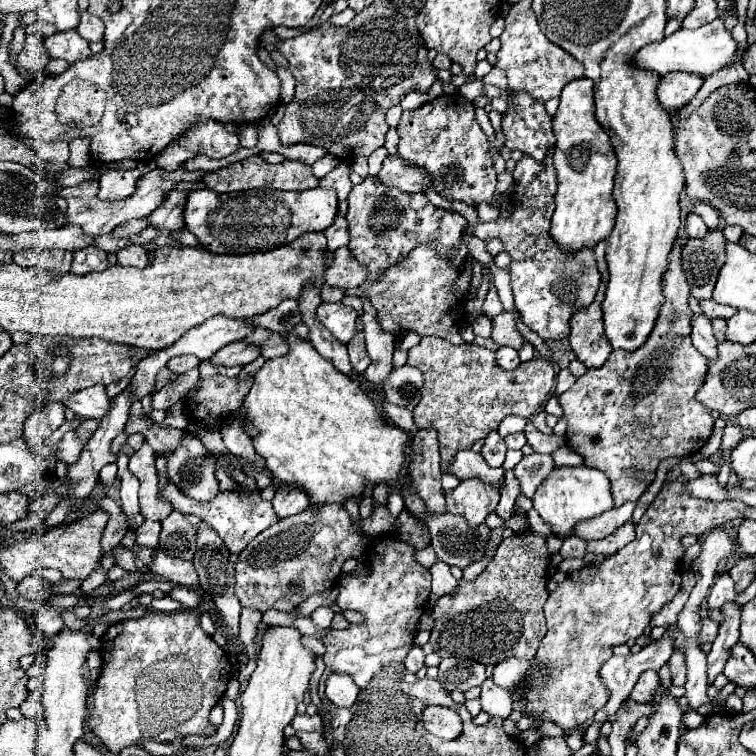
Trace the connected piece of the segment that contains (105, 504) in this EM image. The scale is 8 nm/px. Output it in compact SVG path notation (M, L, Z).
M105 496L101 500L101 508L109 514L109 524L107 524L107 530L103 536L103 550L113 550L127 532L127 516L123 514L121 506L115 500L111 500L109 496Z

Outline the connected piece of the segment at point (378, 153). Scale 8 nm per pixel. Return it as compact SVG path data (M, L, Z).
M385 147L378 148L368 157L369 176L377 176L381 169L383 160L387 157L388 152Z

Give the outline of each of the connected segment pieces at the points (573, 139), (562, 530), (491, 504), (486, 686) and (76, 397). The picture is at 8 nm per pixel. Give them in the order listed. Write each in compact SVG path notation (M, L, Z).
M589 78L569 82L561 92L561 104L553 118L553 132L557 138L553 164L557 170L559 190L549 232L563 252L577 252L585 246L595 248L611 234L617 216L617 204L611 196L617 158L609 136L595 120L593 86Z
M555 466L551 474L543 480L543 484L537 488L533 496L533 508L539 512L545 524L551 526L553 534L559 538L567 538L573 532L573 526L579 520L595 518L607 510L613 508L611 498L611 484L609 478L589 466Z
M465 480L455 490L445 492L445 498L447 512L463 516L471 528L483 524L499 504L499 492L493 492L493 488L485 488L481 480Z
M487 678L483 684L481 684L481 710L487 712L491 718L507 718L513 710L513 700L511 700L511 694L509 690L505 688L499 688L497 684L493 684L491 678Z
M91 386L77 394L73 394L67 402L67 408L71 408L81 418L95 418L101 420L111 410L111 398L105 392L105 386Z

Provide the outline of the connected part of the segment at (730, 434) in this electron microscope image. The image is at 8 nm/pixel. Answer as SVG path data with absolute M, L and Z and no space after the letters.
M735 424L725 426L725 430L723 430L723 444L721 444L723 448L735 448L741 440L743 440L743 430L739 426L735 426Z

